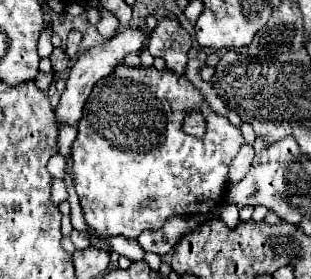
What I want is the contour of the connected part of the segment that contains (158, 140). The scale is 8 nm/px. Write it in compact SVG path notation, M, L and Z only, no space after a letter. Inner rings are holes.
M119 65L109 77L97 81L79 121L79 135L73 143L73 173L85 221L101 237L123 235L137 239L143 231L163 227L171 215L187 215L209 211L215 207L229 185L229 165L243 145L241 129L231 125L227 117L217 115L205 101L203 93L189 79L157 71L155 67ZM189 107L199 109L209 127L203 139L195 139L181 129L181 117Z

